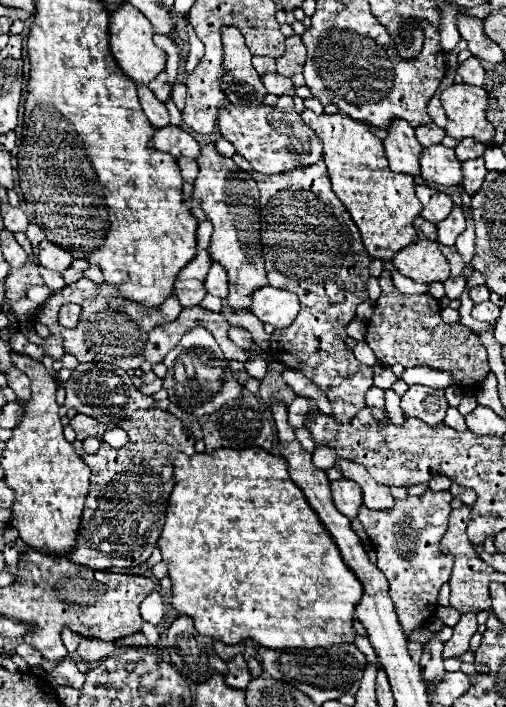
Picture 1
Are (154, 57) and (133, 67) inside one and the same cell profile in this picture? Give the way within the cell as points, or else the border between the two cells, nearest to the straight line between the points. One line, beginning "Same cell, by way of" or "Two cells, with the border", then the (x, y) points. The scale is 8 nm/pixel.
Same cell, by way of (140, 56)

